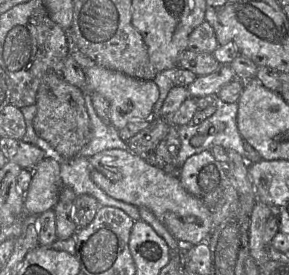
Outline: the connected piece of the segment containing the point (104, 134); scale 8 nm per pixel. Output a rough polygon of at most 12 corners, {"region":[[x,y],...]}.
{"region":[[85,94],[92,136],[76,157],[90,158],[104,150],[129,151],[119,131],[104,123]]}

